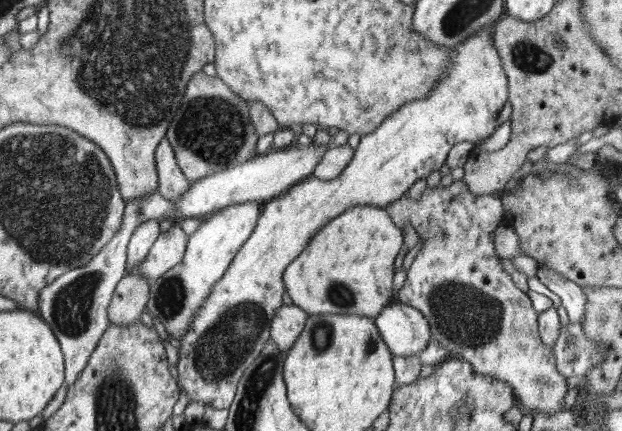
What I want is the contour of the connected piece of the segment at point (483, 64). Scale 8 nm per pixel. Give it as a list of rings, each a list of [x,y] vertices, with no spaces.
[[[493,25],[482,27],[456,46],[456,51],[452,51],[450,55],[452,61],[442,75],[442,82],[429,97],[402,105],[397,112],[386,117],[373,133],[362,136],[352,160],[336,178],[325,181],[310,176],[265,203],[252,236],[241,246],[225,276],[213,286],[208,301],[198,309],[191,330],[179,340],[182,347],[176,369],[177,384],[182,386],[189,400],[202,400],[205,405],[220,410],[228,409],[233,404],[244,371],[261,354],[266,341],[271,339],[270,320],[284,304],[282,296],[287,290],[282,284],[282,274],[305,252],[310,241],[324,225],[356,205],[384,207],[396,202],[414,182],[439,170],[455,144],[466,141],[476,145],[495,132],[498,128],[498,115],[509,100],[509,83],[498,57],[498,49],[494,46],[492,27]]]

